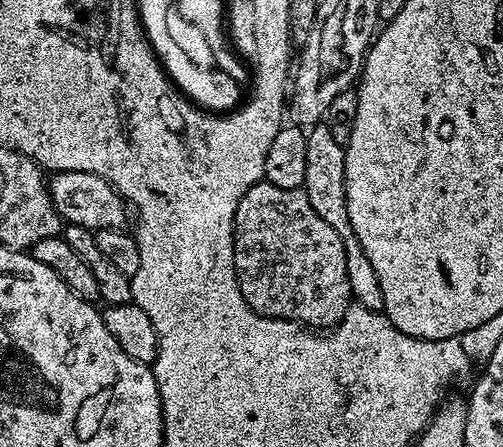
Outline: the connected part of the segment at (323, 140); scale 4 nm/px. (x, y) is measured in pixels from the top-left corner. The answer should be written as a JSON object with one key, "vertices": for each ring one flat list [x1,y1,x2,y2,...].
{"vertices":[[321,122,311,125,306,132,306,178,304,179,303,186,304,193,306,198,310,198,310,206,314,206,314,214,318,214,318,218,322,218,322,222,328,223,338,234,338,238,342,238,342,246,346,246,346,278,350,278,350,290,352,291,353,301,366,306,366,310,371,312,383,312,382,282,378,282,378,274,374,274,374,266,370,266,370,258,366,258,362,246,350,226,350,214,346,210,345,174,346,158,344,157,344,145,339,144,334,139,334,134,330,134,327,123]]}

